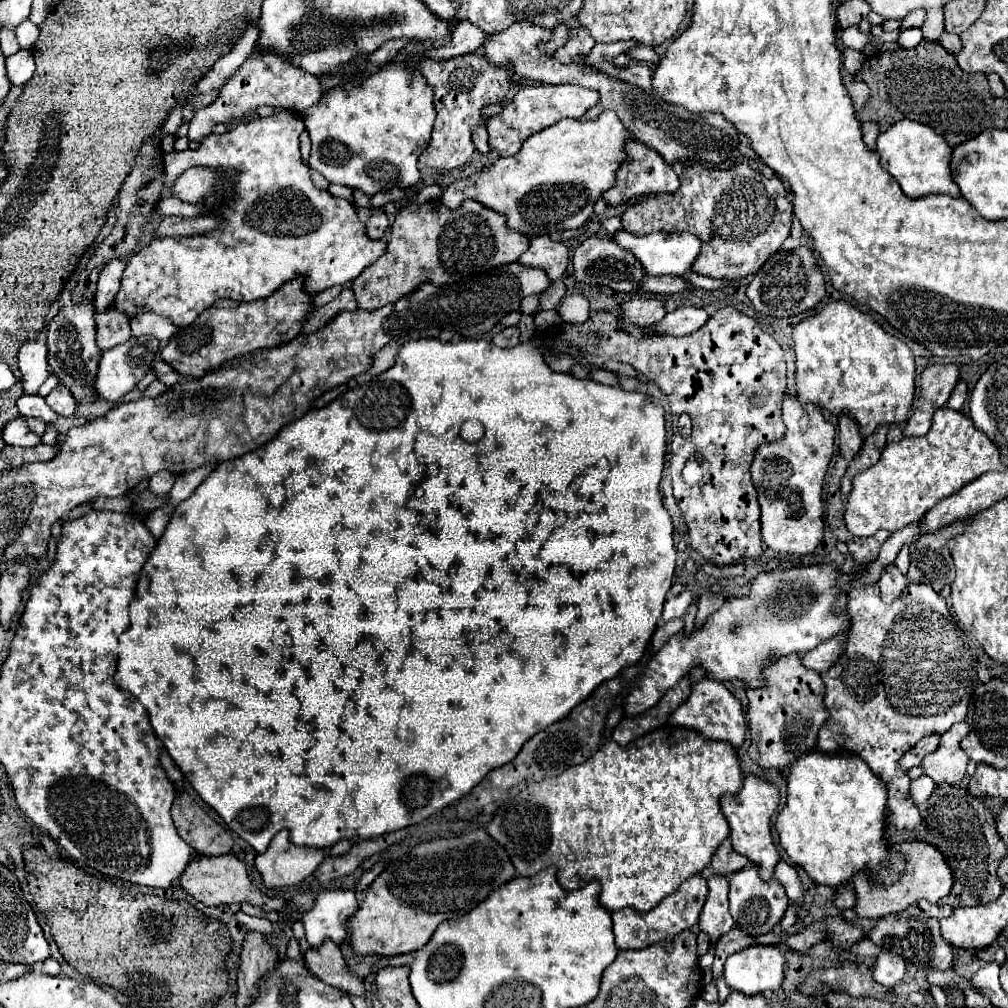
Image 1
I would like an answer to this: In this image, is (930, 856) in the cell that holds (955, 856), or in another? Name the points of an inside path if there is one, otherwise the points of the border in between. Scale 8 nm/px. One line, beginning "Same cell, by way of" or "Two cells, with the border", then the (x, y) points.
Two cells, with the border (923, 838), (926, 840), (926, 843), (932, 844), (936, 849), (940, 850), (953, 873), (954, 884), (952, 885), (952, 890), (939, 904)

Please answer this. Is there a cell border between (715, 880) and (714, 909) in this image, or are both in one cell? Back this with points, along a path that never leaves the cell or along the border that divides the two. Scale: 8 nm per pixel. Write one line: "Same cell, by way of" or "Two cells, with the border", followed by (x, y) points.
Same cell, by way of (715, 895)

